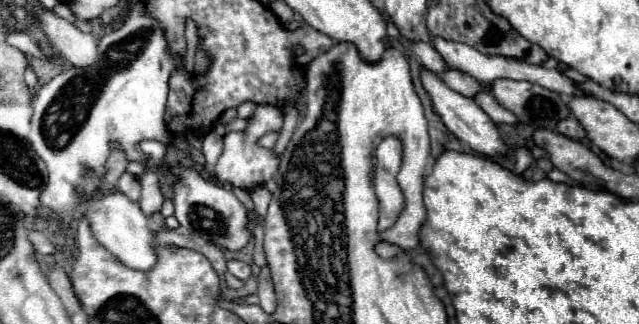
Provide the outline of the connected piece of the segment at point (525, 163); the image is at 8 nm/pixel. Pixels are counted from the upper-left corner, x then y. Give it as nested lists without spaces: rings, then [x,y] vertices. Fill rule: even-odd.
[[[519,147],[515,151],[515,169],[513,169],[513,173],[515,175],[523,175],[523,171],[531,167],[531,163],[533,163],[533,155],[529,153],[529,149]]]

